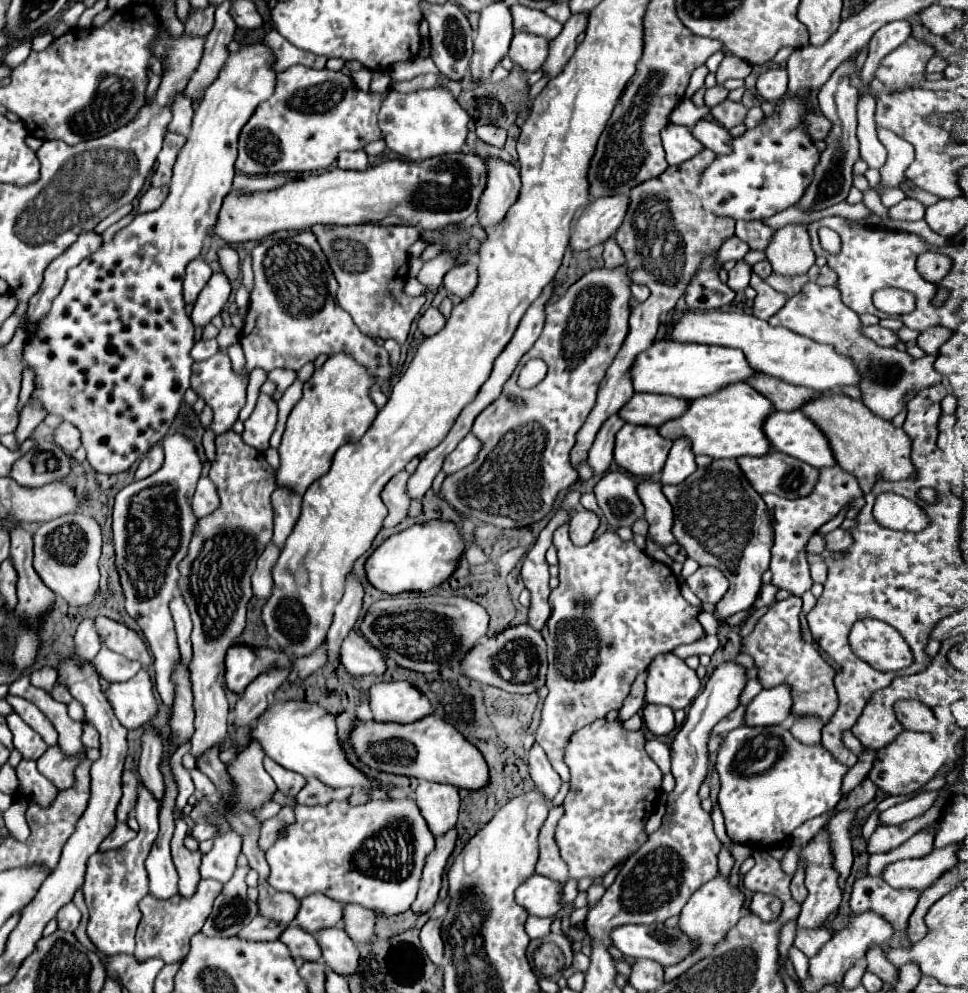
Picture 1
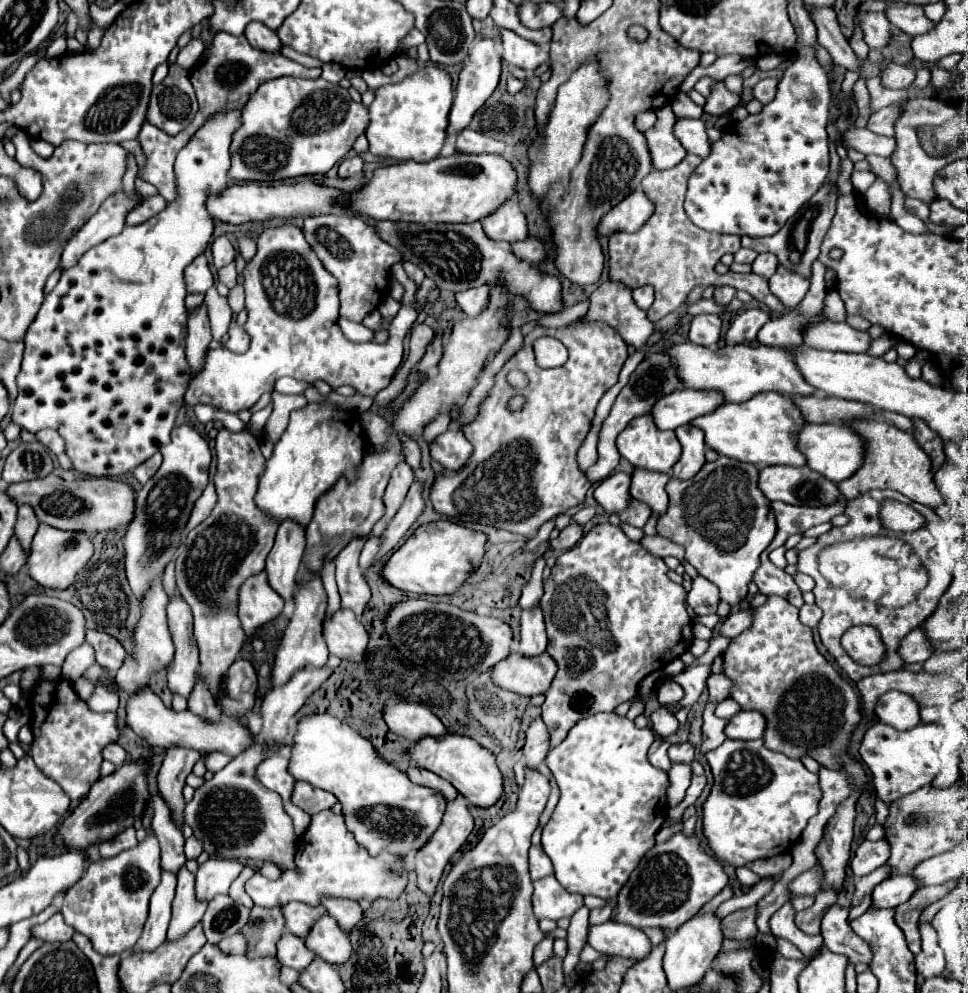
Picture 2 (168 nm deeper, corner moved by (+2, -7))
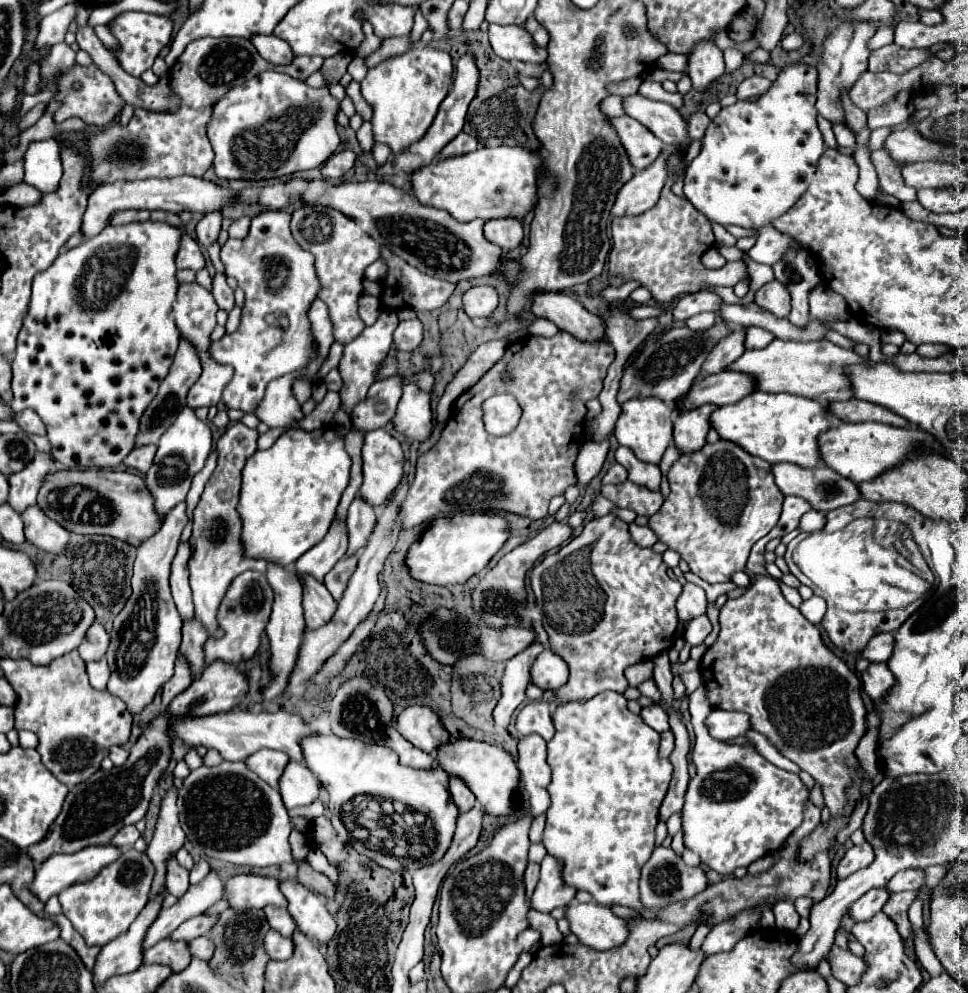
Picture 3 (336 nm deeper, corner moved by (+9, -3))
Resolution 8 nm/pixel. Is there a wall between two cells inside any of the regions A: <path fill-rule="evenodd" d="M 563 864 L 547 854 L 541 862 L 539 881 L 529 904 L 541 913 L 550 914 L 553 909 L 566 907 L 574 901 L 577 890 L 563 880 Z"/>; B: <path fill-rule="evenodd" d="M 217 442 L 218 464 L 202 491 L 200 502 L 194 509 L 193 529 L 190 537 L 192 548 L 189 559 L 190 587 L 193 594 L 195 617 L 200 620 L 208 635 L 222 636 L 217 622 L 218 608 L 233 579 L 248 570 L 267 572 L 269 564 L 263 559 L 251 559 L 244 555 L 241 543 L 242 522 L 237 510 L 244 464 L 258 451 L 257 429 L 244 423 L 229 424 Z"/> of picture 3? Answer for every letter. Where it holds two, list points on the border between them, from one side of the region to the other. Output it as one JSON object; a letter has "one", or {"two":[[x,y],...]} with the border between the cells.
{"A":"one","B":"one"}

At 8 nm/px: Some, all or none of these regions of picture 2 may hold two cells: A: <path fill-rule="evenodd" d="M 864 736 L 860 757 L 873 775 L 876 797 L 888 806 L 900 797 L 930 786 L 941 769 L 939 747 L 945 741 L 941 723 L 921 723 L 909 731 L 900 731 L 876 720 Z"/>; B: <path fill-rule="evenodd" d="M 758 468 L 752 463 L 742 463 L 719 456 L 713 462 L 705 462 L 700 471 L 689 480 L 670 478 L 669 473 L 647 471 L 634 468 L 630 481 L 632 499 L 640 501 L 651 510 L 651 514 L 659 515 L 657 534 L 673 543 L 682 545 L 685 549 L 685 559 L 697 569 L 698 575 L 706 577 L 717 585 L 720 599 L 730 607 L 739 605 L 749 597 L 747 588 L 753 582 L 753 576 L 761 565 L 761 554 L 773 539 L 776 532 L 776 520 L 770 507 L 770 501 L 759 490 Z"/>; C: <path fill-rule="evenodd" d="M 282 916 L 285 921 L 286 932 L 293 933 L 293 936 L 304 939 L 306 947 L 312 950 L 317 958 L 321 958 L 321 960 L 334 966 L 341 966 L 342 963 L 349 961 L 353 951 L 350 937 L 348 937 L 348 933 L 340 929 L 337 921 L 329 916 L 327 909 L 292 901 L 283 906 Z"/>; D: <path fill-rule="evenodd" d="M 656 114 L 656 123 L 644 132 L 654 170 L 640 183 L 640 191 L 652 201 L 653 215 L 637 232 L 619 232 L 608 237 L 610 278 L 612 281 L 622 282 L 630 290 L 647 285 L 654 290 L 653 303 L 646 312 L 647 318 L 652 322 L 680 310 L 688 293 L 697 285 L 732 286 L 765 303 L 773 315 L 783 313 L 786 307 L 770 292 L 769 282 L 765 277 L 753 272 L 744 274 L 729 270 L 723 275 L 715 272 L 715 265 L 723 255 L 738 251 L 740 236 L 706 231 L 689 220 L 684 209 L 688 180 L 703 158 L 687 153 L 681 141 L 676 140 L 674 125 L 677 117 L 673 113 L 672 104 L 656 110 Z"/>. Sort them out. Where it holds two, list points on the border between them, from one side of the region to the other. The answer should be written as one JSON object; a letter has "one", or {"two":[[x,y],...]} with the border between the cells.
{"A":"one","B":{"two":[[670,478],[665,486],[667,508],[659,516]]},"C":{"two":[[327,914],[324,914],[312,926],[305,939]]},"D":{"two":[[688,153],[677,164],[665,169],[654,170]]}}

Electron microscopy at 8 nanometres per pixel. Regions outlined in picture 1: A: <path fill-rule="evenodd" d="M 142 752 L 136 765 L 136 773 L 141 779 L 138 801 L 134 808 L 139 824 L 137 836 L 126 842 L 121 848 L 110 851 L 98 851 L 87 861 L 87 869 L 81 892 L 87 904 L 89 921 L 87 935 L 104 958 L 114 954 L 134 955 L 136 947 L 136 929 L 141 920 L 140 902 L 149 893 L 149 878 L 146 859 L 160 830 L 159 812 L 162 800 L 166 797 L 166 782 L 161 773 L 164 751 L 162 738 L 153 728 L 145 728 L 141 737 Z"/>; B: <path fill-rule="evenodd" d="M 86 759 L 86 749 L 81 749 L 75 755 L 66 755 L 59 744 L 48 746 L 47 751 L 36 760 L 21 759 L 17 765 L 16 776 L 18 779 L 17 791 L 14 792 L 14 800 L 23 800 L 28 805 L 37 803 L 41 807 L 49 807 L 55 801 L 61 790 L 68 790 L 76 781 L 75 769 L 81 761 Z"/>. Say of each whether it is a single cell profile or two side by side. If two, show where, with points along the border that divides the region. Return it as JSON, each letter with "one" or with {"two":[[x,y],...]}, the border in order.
{"A":{"two":[[141,781],[150,794],[160,806]]},"B":{"two":[[37,761],[37,768],[59,791]]}}

